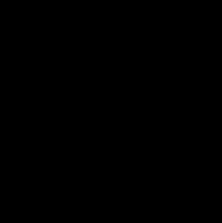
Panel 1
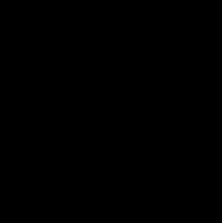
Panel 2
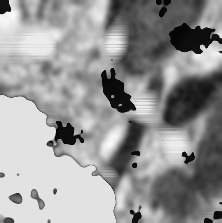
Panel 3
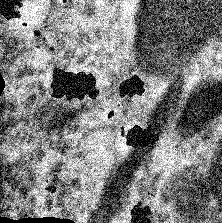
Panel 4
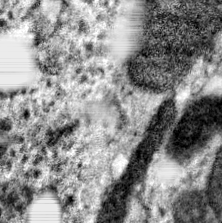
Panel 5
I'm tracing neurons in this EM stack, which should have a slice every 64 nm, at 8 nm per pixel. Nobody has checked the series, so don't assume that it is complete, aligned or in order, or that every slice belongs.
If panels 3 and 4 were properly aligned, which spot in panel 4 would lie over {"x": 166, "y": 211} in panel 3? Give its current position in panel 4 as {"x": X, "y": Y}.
{"x": 177, "y": 207}

